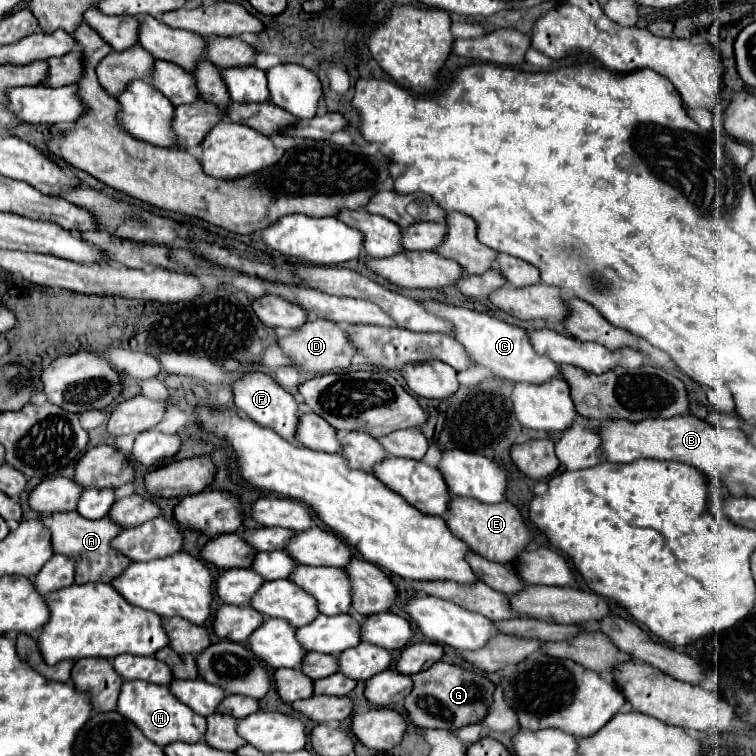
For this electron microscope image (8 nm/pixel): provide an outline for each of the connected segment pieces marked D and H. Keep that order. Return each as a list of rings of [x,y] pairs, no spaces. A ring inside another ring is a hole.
[[[310,320],[302,328],[298,328],[294,336],[280,338],[278,346],[296,362],[296,366],[308,372],[330,372],[336,368],[348,368],[352,356],[356,354],[356,346],[350,344],[344,326],[332,320]]]
[[[130,680],[122,684],[118,698],[118,712],[132,720],[152,742],[166,746],[172,742],[204,742],[206,718],[198,716],[186,704],[172,696],[170,686],[156,686],[146,680]]]

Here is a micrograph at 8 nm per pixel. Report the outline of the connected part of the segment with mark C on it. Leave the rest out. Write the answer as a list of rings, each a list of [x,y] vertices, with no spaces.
[[[424,302],[426,308],[446,320],[450,320],[454,324],[454,338],[466,348],[466,352],[472,356],[472,360],[488,370],[492,370],[496,376],[504,378],[504,380],[512,380],[512,382],[530,382],[530,384],[542,384],[542,382],[548,382],[556,376],[562,376],[560,372],[560,366],[554,362],[554,360],[548,360],[548,356],[540,356],[534,348],[532,348],[532,342],[528,340],[528,332],[518,328],[518,326],[512,326],[512,324],[506,324],[498,318],[492,318],[488,314],[482,314],[482,312],[476,312],[476,310],[468,310],[464,306],[452,306],[452,304],[440,304],[440,302]]]

